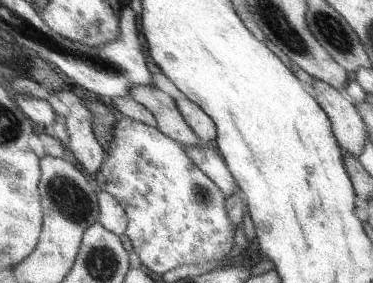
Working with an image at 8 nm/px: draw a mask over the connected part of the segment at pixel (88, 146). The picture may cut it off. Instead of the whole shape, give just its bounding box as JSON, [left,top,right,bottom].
[57,89,108,176]

